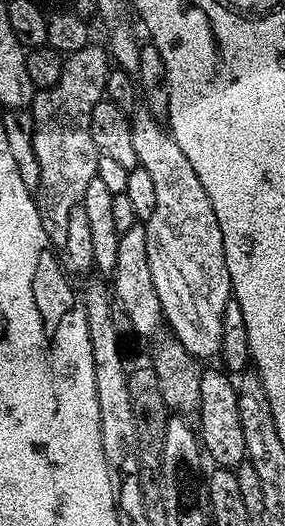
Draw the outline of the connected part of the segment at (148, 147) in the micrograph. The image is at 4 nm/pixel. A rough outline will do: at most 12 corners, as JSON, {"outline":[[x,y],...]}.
{"outline":[[131,112],[154,181],[150,277],[167,330],[215,360],[233,298],[214,205],[174,137]]}

